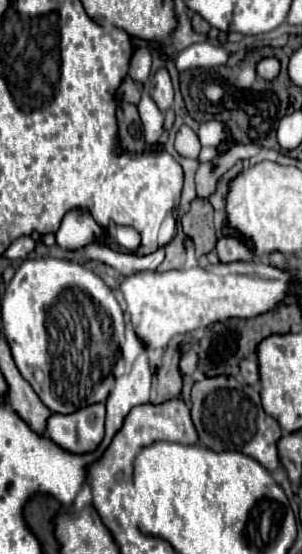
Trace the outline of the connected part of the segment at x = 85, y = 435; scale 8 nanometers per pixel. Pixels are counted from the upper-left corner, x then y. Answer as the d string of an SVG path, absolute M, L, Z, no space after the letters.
M95 403L71 415L51 413L51 417L47 419L45 435L71 453L87 453L101 443L103 423L105 423L105 405Z

